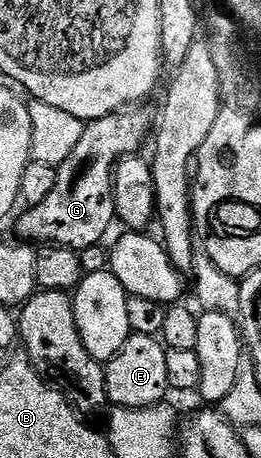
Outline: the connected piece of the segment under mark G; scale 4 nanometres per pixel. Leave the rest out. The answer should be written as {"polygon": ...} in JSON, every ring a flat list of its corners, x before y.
{"polygon":[[141,107,134,108,132,111,108,113,103,119,88,122,83,131,83,139,79,139,79,143,75,143,75,151,71,151,71,155,67,155,65,162,57,166,55,188,51,190,51,195,47,195,47,199,43,199,43,203,24,210,25,214,17,221,18,235,16,234,16,236,25,243,36,243,38,246,62,245,78,251,92,245,102,244,106,240,105,232,115,225,117,216,113,198,113,171,122,157,136,154,140,150,137,148,144,143,145,136,147,136,147,141,150,133,151,117,149,121,148,115,141,110]]}

